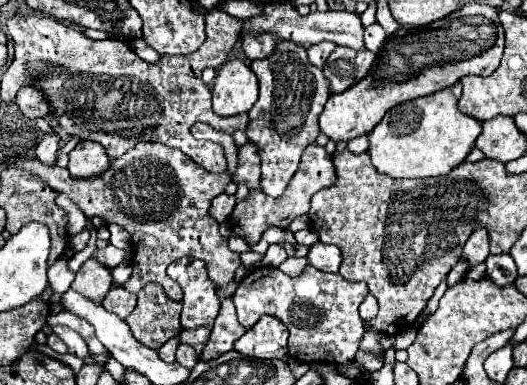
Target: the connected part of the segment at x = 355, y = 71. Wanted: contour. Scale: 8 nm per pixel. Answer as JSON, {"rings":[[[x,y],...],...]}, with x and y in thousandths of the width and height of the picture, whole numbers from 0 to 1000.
{"rings":[[[638,122],[611,179],[626,210],[630,242],[649,242],[691,205],[710,164],[713,143],[698,127],[672,132],[664,122]]]}

